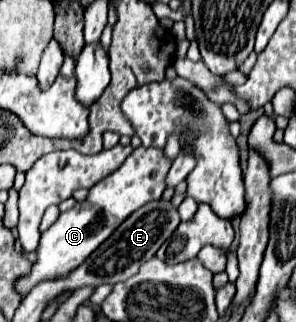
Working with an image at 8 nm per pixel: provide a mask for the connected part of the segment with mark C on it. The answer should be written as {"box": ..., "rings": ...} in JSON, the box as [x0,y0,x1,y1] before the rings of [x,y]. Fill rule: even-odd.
{"box":[17,146,173,296],"rings":[[[145,146],[135,148],[119,170],[115,170],[111,176],[103,178],[95,188],[91,188],[83,202],[77,202],[71,210],[63,212],[57,218],[57,222],[41,236],[41,244],[37,250],[37,264],[33,264],[31,276],[25,276],[17,282],[19,292],[27,296],[27,292],[37,282],[65,276],[79,264],[83,264],[85,258],[93,250],[97,250],[97,246],[101,246],[123,220],[127,220],[143,204],[161,198],[171,164],[173,162],[165,158],[163,150],[159,148],[145,148]]]}

